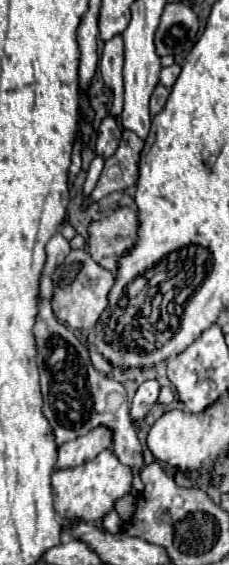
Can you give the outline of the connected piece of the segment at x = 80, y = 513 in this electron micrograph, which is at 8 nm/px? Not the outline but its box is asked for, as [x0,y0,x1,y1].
[52,449,134,521]

